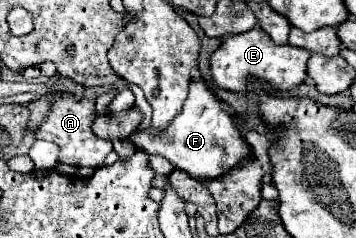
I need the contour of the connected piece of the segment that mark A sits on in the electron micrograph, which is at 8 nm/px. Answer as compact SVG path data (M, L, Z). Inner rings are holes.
M57 93L53 97L53 107L49 115L41 121L41 125L35 131L35 139L51 141L61 147L59 151L59 163L67 163L73 167L101 167L107 153L113 151L113 145L109 139L101 139L91 131L91 125L95 121L95 101L93 99L77 99L73 93Z

